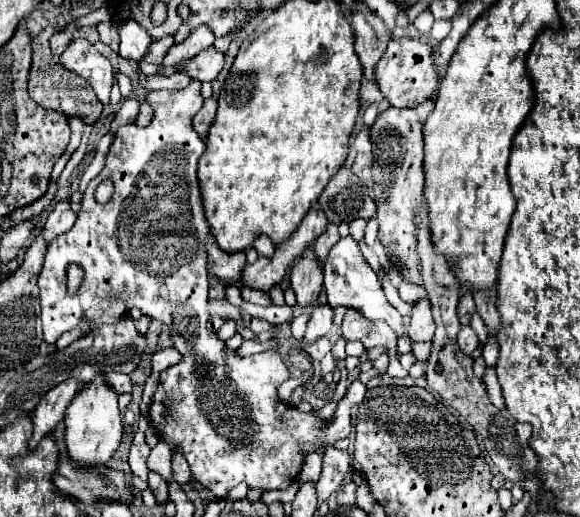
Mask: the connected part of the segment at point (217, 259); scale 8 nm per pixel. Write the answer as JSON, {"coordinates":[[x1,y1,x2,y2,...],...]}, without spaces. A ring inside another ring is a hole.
{"coordinates":[[209,240,207,242,207,270,209,274,223,278,223,280,239,280,241,270,245,266,245,252,235,252,227,254,219,250,219,246]]}

